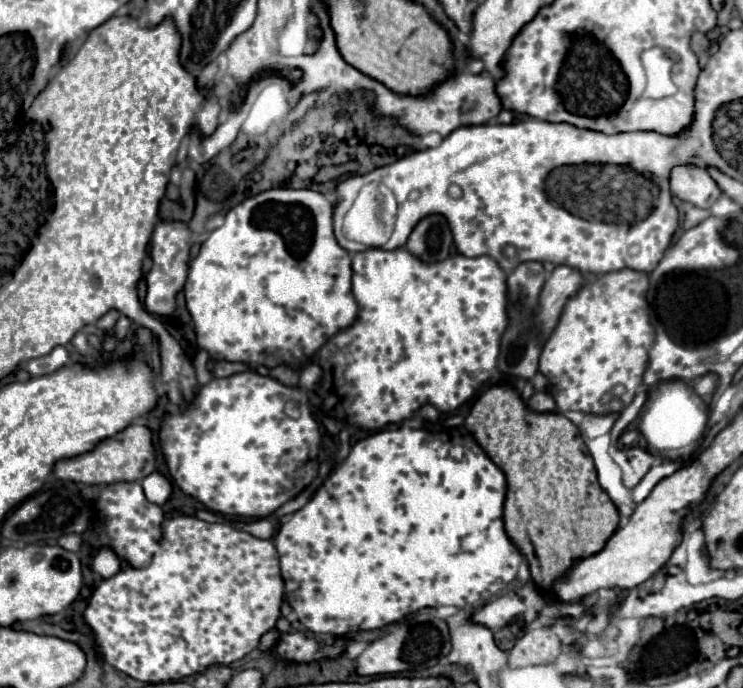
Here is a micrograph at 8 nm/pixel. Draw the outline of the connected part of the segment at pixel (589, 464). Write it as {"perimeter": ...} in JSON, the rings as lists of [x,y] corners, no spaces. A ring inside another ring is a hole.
{"perimeter":[[[493,385],[475,399],[465,419],[465,427],[493,459],[493,463],[497,463],[497,467],[505,473],[505,529],[513,543],[517,543],[521,553],[527,557],[531,579],[537,583],[537,587],[549,587],[549,583],[553,583],[561,571],[567,571],[573,565],[573,559],[601,551],[605,539],[609,539],[609,535],[613,535],[617,529],[619,513],[609,495],[597,483],[593,459],[579,427],[573,421],[561,413],[531,411],[511,385]]]}

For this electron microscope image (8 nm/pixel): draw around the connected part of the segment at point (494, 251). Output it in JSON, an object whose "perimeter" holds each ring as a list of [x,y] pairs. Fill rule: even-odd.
{"perimeter":[[[525,119],[525,121],[517,121],[517,123],[511,123],[511,125],[491,125],[491,123],[485,123],[485,125],[469,125],[469,127],[459,127],[457,131],[453,131],[451,135],[445,137],[445,141],[441,141],[439,147],[435,149],[425,149],[425,151],[419,151],[419,153],[413,153],[413,155],[407,155],[391,165],[385,165],[385,167],[379,167],[379,169],[373,169],[371,173],[365,173],[365,175],[353,175],[345,181],[339,181],[333,189],[333,195],[335,195],[335,201],[333,201],[333,229],[335,229],[335,239],[337,243],[343,247],[343,249],[355,249],[357,251],[357,243],[347,243],[345,237],[341,235],[341,223],[343,223],[343,215],[345,211],[351,207],[351,201],[355,199],[357,191],[367,183],[367,181],[381,181],[383,185],[387,185],[395,197],[397,197],[397,203],[399,203],[399,215],[397,215],[397,235],[391,237],[391,241],[385,245],[385,249],[397,249],[397,247],[403,247],[407,243],[407,237],[411,235],[411,231],[417,227],[417,223],[427,217],[427,215],[443,215],[451,227],[451,233],[453,233],[453,243],[457,247],[457,251],[465,257],[481,257],[481,255],[489,255],[493,257],[499,267],[505,271],[505,273],[511,273],[519,263],[525,263],[525,261],[551,261],[553,265],[569,265],[569,267],[577,267],[581,271],[591,271],[591,273],[609,273],[609,271],[619,271],[619,269],[633,269],[633,271],[641,271],[641,273],[651,273],[655,269],[655,265],[659,263],[659,259],[663,257],[665,249],[669,247],[671,239],[673,239],[673,233],[677,229],[677,207],[673,205],[671,201],[671,191],[669,191],[669,171],[675,167],[675,165],[688,164],[683,163],[681,157],[675,157],[675,147],[679,143],[675,143],[679,137],[667,137],[667,135],[657,135],[655,131],[633,131],[633,133],[615,133],[615,135],[605,135],[601,131],[593,131],[593,129],[579,129],[571,123],[549,123],[549,121],[541,121],[541,119]],[[585,163],[607,163],[607,165],[627,165],[627,167],[633,167],[635,171],[639,171],[641,175],[645,175],[647,179],[653,179],[659,187],[659,203],[655,205],[655,209],[641,221],[641,223],[631,223],[631,225],[619,225],[619,223],[597,223],[597,221],[585,221],[577,215],[571,215],[569,211],[565,211],[563,207],[557,207],[545,193],[545,179],[549,177],[549,173],[557,167],[565,167],[565,165],[585,165]],[[451,185],[457,185],[461,189],[461,197],[451,197],[449,195],[449,187]]]}

